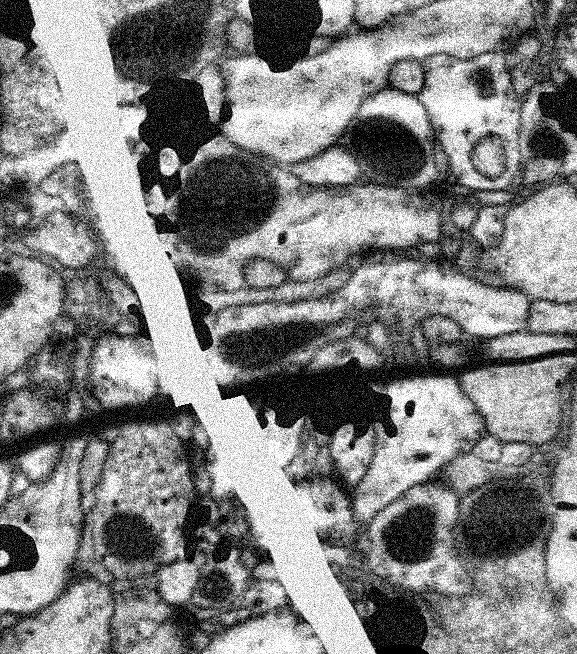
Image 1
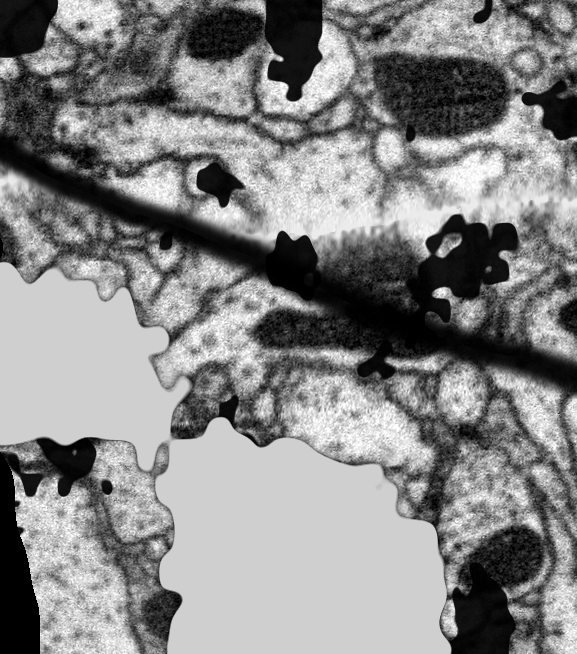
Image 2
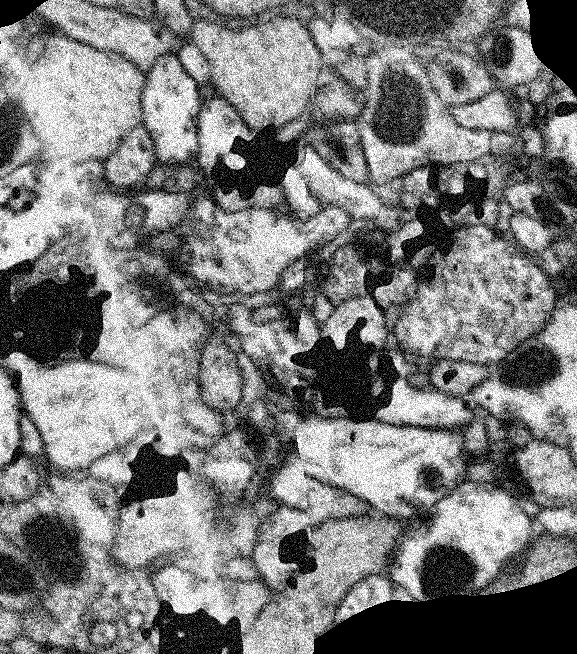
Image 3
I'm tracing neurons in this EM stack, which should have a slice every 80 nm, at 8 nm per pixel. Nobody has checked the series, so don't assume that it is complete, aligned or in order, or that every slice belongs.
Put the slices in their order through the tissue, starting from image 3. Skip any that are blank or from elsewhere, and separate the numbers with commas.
3, 1, 2

